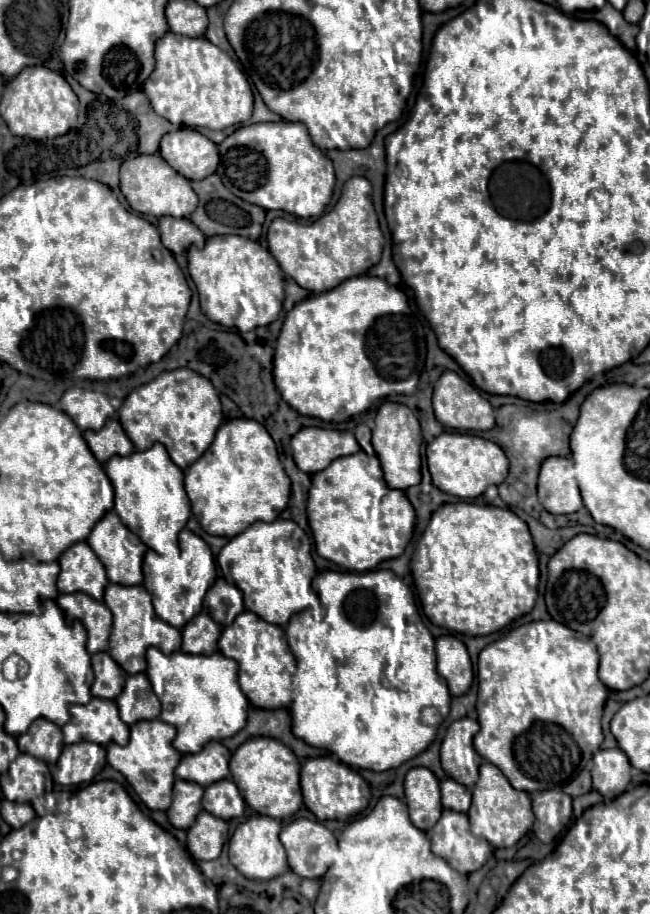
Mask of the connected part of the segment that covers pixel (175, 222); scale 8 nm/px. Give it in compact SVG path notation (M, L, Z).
M159 218L159 232L163 244L173 254L183 254L189 246L205 246L205 234L201 234L201 230L197 230L197 226L193 226L193 222L187 218Z

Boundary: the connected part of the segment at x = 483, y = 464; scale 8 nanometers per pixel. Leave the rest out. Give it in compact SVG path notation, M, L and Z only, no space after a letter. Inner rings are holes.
M441 434L427 446L427 464L433 478L433 484L453 496L459 498L477 498L487 486L501 484L507 478L507 456L505 452L491 440L473 436L473 434Z

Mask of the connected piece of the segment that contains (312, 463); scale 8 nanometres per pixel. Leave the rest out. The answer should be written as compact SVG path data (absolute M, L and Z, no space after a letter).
M301 428L291 438L291 448L295 464L307 474L321 472L335 458L349 456L361 450L351 432L325 428Z

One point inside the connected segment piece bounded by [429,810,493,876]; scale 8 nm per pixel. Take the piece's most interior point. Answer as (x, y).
(451, 839)

